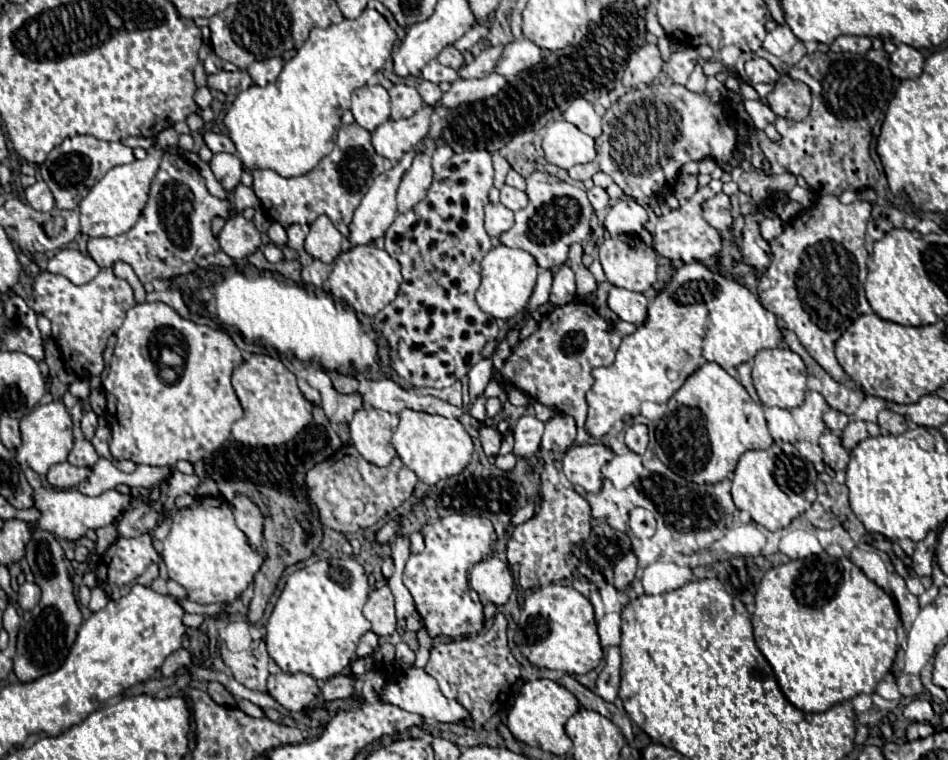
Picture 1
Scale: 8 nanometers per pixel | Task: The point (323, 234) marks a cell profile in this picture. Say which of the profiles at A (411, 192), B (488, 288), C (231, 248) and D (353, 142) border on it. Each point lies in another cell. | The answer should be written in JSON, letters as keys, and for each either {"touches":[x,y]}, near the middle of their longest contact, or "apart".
{"A":"apart","B":"apart","C":"apart","D":{"touches":[331,223]}}

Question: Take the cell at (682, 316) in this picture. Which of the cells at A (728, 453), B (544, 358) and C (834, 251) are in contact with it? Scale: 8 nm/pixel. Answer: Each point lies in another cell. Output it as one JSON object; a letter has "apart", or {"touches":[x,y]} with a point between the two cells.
{"A":{"touches":[695,371]},"B":{"touches":[602,366]},"C":{"touches":[769,310]}}

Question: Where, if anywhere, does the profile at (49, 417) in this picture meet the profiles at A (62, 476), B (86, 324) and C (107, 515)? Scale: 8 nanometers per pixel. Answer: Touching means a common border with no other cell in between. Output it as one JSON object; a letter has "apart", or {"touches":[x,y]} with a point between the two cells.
{"A":{"touches":[52,465]},"B":"apart","C":{"touches":[33,470]}}

